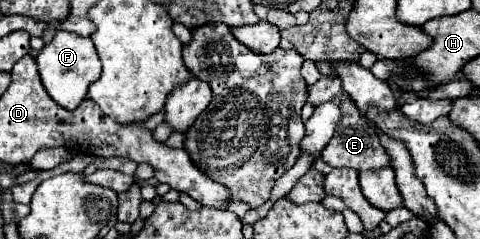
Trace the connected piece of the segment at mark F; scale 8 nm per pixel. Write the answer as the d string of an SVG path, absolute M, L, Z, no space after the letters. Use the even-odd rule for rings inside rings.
M65 30L57 32L53 36L53 42L47 42L39 50L37 68L49 96L67 110L73 110L79 106L79 102L87 96L89 84L101 74L101 62L91 38L81 38L79 34L65 32Z

